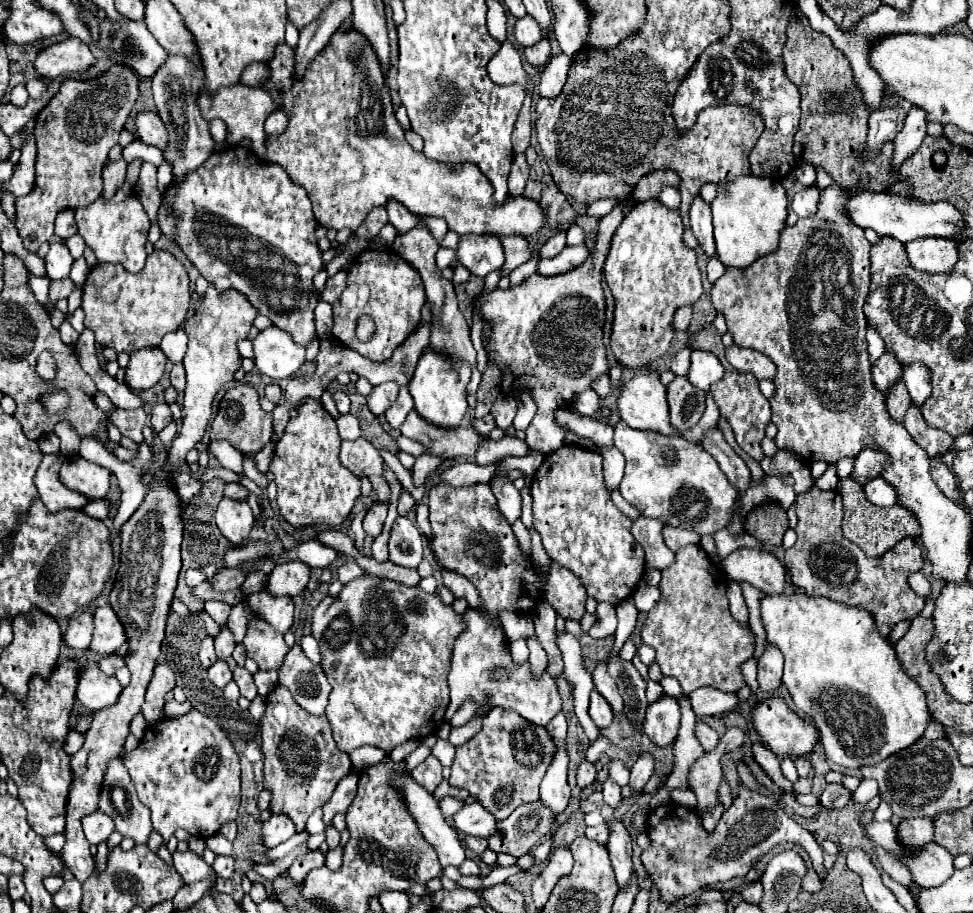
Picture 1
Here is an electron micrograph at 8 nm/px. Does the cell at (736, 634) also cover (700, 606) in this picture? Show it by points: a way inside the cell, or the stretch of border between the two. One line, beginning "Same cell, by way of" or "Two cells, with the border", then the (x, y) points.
Same cell, by way of (714, 621)

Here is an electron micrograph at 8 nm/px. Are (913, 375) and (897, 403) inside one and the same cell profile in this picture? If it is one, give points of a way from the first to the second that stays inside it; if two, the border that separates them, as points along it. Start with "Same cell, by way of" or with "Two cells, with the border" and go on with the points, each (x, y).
Two cells, with the border (902, 379), (904, 381), (904, 384), (906, 385), (906, 388), (908, 389), (908, 392), (910, 393), (913, 403)

